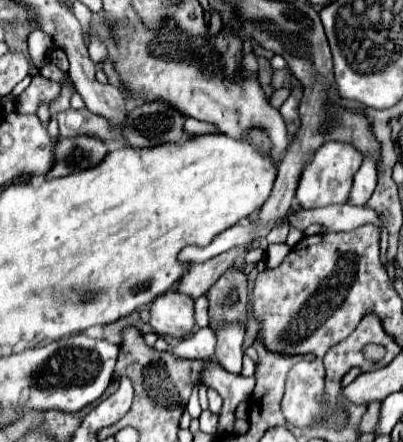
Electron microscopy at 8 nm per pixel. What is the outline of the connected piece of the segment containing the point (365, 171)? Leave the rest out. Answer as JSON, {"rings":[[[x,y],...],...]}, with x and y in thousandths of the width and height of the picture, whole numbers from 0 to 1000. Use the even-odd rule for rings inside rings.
{"rings":[[[908,355],[888,391],[878,396],[864,464],[908,464],[908,455],[923,446],[928,423],[933,423],[933,400],[923,391],[923,360]]]}

